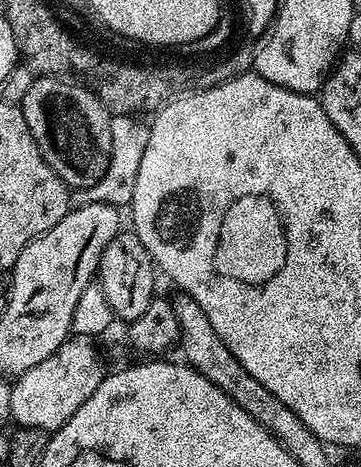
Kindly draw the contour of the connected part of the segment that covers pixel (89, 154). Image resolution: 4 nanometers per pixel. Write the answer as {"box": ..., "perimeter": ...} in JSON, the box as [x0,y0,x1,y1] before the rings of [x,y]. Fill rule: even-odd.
{"box":[20,76,112,190],"perimeter":[[[38,76],[20,105],[44,160],[62,182],[80,190],[88,189],[101,180],[109,167],[112,152],[109,127],[112,115],[91,90],[68,80]]]}

